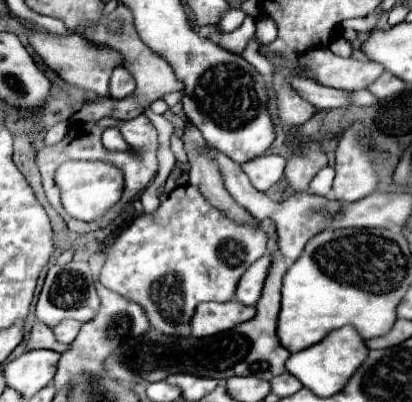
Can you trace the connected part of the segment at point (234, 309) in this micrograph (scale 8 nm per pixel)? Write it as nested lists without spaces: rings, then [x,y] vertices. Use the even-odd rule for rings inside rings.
[[[237,301],[201,303],[191,319],[191,333],[193,337],[211,337],[253,319],[255,313],[255,307],[247,307]]]

